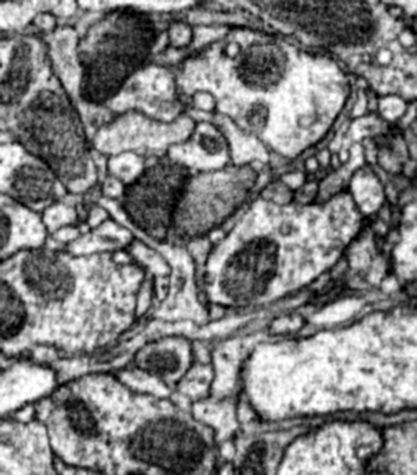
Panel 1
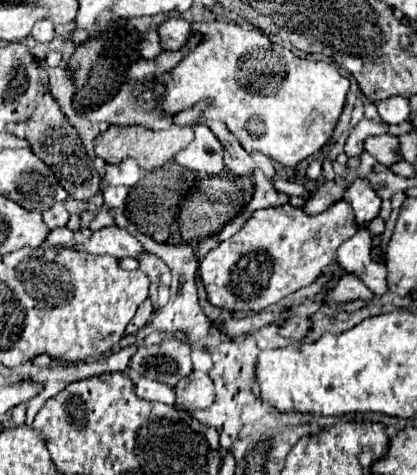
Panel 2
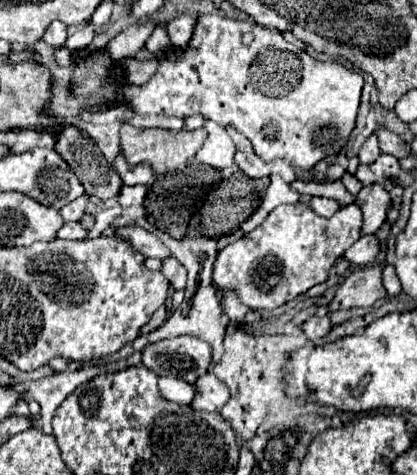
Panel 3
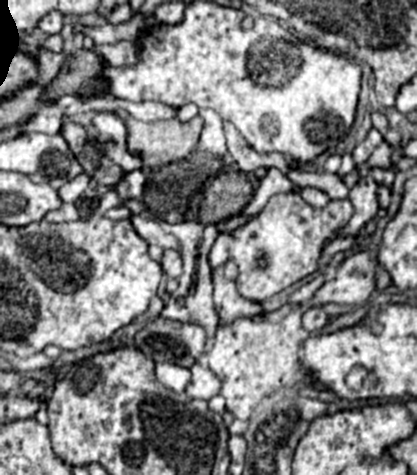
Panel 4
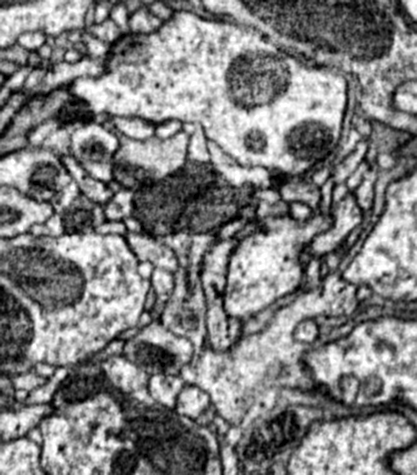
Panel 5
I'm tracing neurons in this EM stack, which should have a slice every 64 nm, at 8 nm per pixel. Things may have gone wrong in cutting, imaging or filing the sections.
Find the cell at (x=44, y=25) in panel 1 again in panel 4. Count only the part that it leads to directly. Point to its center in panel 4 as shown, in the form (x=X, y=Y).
(x=52, y=24)

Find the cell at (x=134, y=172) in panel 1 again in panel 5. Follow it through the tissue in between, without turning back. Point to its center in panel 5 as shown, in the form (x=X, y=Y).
(x=89, y=147)

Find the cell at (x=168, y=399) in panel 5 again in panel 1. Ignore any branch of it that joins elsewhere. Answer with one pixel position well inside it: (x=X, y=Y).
(x=138, y=380)

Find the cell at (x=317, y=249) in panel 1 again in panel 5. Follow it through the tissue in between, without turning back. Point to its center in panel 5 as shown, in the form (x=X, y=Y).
(x=266, y=267)

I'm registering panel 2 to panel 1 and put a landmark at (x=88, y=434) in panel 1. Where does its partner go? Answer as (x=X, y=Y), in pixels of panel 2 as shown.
(x=89, y=438)

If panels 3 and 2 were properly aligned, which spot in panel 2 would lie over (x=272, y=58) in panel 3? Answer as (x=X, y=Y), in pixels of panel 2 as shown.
(x=256, y=61)

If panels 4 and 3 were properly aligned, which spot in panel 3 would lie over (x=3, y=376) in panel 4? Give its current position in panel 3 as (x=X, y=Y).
(x=10, y=394)

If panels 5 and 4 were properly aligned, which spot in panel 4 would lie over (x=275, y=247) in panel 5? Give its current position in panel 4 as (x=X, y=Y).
(x=287, y=236)

